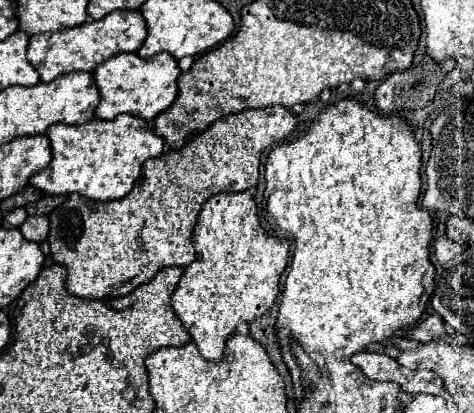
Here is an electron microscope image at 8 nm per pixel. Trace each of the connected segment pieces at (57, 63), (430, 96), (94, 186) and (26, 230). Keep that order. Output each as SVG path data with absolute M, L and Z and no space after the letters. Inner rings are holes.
M116 10L100 20L92 20L76 28L64 28L58 32L42 32L30 36L28 60L40 72L42 82L52 82L60 74L68 74L74 70L92 72L96 66L104 64L108 58L120 52L138 52L146 36L146 20L138 10Z
M424 56L424 60L418 66L412 66L404 72L390 74L374 92L374 100L380 112L392 114L392 112L404 112L404 110L416 110L422 106L428 106L434 100L434 94L440 86L440 82L456 68L456 60L446 60L442 64L434 62L430 56Z
M120 114L114 120L94 118L84 126L58 122L48 128L46 136L52 142L52 162L48 164L48 168L34 174L30 178L30 184L50 196L78 192L90 200L102 202L124 198L140 178L142 164L148 158L158 158L164 148L164 140L152 130L152 126L132 114ZM72 128L84 130L76 146L72 146Z
M28 216L28 220L20 226L20 232L24 234L26 240L40 244L48 238L48 228L50 228L48 216Z

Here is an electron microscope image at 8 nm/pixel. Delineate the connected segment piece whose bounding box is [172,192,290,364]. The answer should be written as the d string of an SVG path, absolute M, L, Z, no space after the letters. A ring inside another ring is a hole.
M224 192L212 196L210 202L202 206L198 224L194 226L194 246L196 246L196 260L184 268L184 274L178 282L176 292L172 294L172 308L182 320L184 328L190 332L192 340L196 342L200 354L206 360L222 362L226 340L236 332L236 326L240 322L250 324L252 320L260 318L270 310L278 296L278 282L280 274L286 268L288 262L288 242L278 242L276 238L266 236L266 232L260 228L258 216L256 216L256 202L252 200L250 192Z

